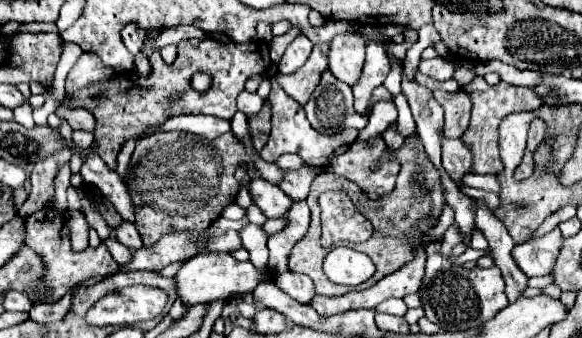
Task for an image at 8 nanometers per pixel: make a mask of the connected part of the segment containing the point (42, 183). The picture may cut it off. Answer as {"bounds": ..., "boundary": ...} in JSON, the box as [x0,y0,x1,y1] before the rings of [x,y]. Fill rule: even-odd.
{"bounds":[19,149,73,219],"boundary":[[[61,149],[61,151],[45,157],[37,165],[37,169],[33,169],[33,173],[29,177],[31,179],[31,193],[19,211],[23,219],[35,211],[45,209],[45,205],[49,205],[49,201],[53,197],[53,179],[57,175],[57,171],[61,169],[61,165],[71,159],[71,155],[73,155],[71,149]]]}

